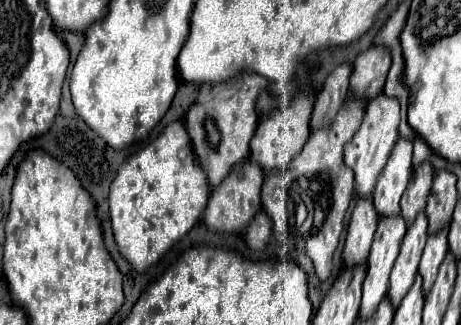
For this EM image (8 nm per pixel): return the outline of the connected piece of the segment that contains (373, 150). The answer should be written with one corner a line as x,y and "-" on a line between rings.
381,93
379,97
375,97
373,101
367,103
363,125
355,133
353,141
349,145
345,145
345,159
343,159
345,165
355,171
355,195
357,197
373,195
377,177
383,171
383,167
391,155
391,149
399,137
399,119
401,119
401,113
399,113
397,99

